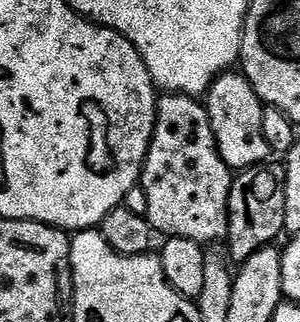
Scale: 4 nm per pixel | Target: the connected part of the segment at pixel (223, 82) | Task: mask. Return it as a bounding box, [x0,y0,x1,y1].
[203,74,271,172]

